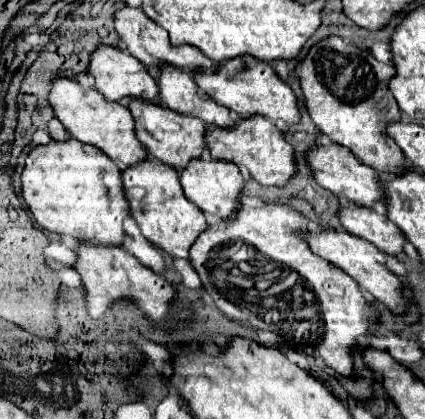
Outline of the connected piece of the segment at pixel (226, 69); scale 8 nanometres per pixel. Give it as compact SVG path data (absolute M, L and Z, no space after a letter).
M241 56L239 60L229 60L219 68L215 74L197 72L193 74L197 86L201 86L203 92L207 92L215 102L235 112L241 120L249 116L267 116L273 122L279 122L283 126L295 126L301 120L301 108L297 102L297 96L293 90L275 74L275 70L269 64L263 64L261 60L253 60L249 56Z

